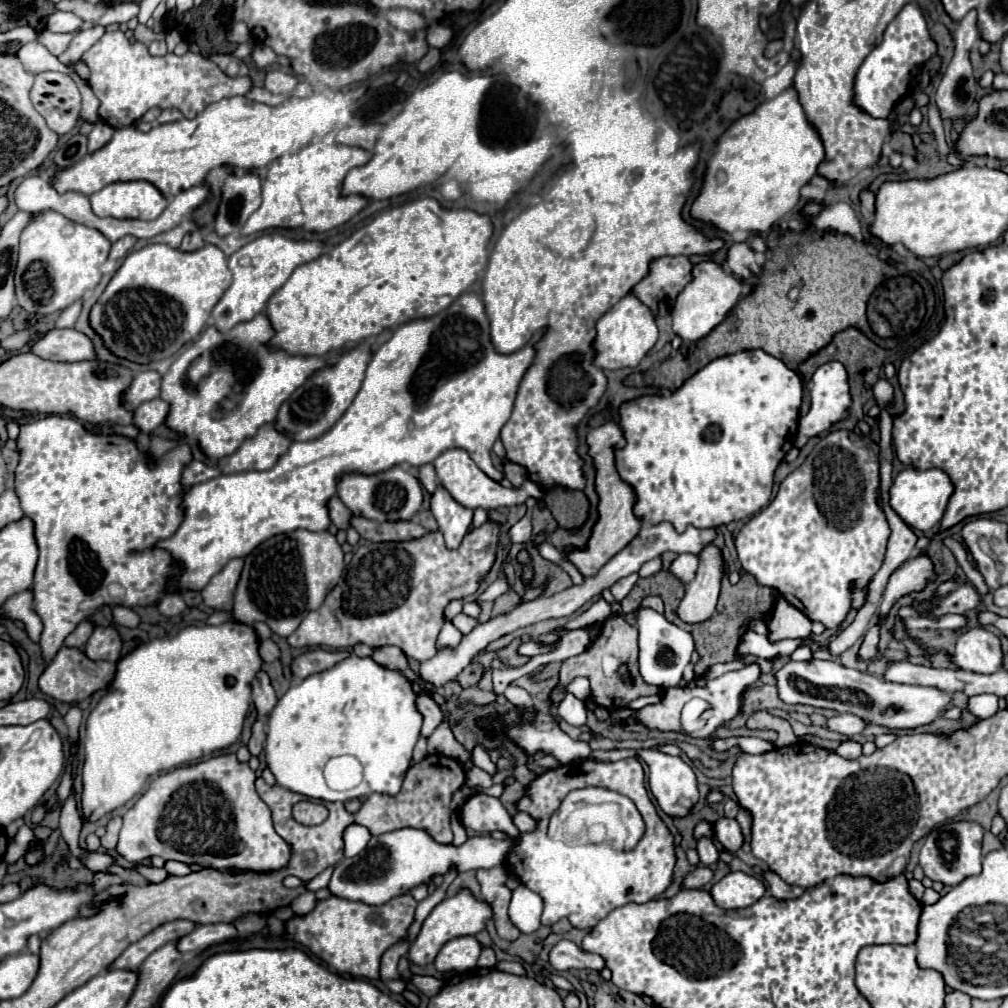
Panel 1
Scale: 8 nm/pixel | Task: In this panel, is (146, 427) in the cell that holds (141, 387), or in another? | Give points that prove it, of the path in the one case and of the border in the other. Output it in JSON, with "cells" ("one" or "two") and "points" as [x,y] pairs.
{"cells":"two","points":[[133,412],[137,407],[139,407],[139,405],[141,405],[141,403],[146,403],[152,401],[153,399],[160,398]]}

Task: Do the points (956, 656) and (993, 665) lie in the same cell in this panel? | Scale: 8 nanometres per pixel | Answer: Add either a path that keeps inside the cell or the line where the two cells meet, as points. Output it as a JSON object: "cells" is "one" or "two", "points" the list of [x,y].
{"cells":"one","points":[[975,663]]}

